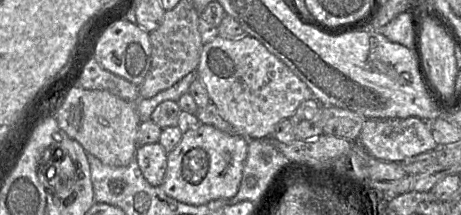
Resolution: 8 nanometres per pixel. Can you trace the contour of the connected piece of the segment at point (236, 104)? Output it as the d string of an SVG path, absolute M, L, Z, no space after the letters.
M249 35L234 39L217 36L204 44L196 71L221 116L247 139L270 137L278 122L291 118L302 102L314 98L303 81Z

